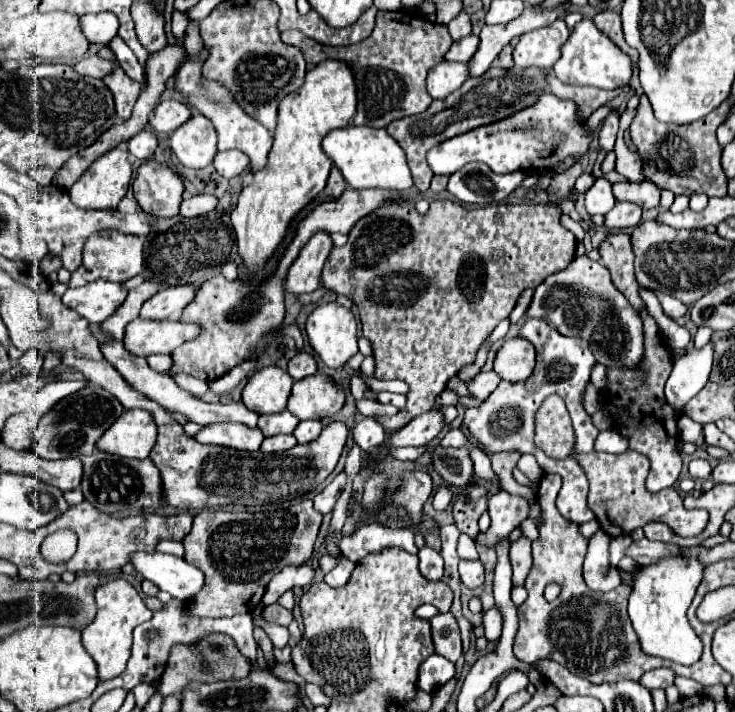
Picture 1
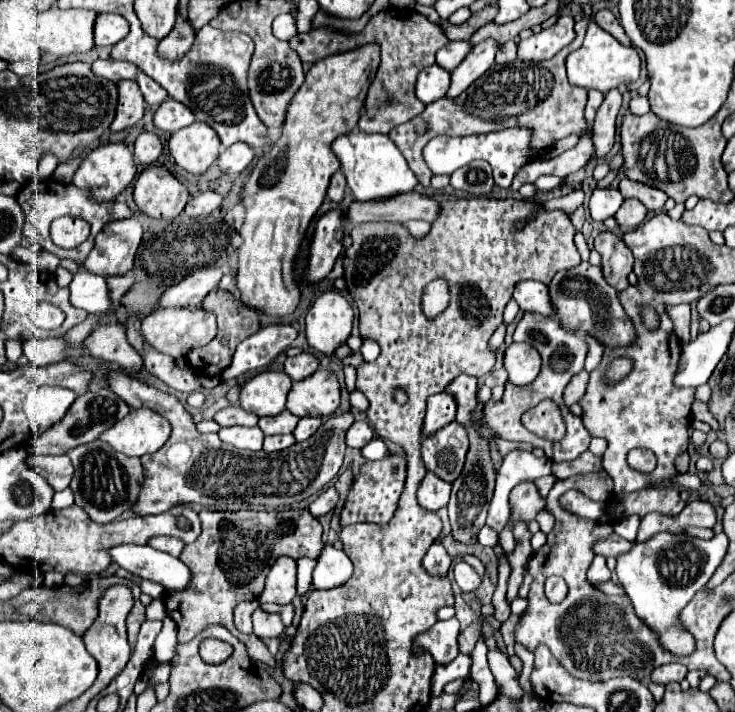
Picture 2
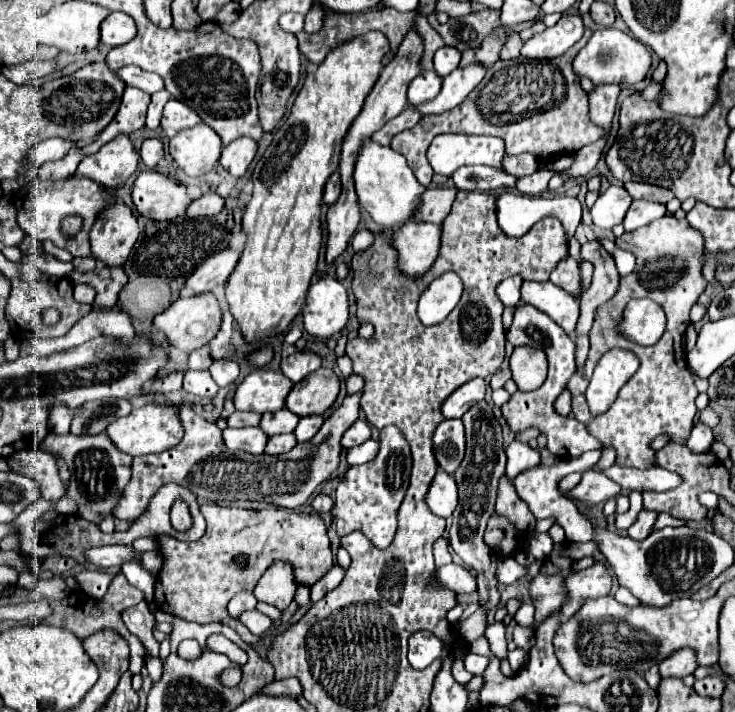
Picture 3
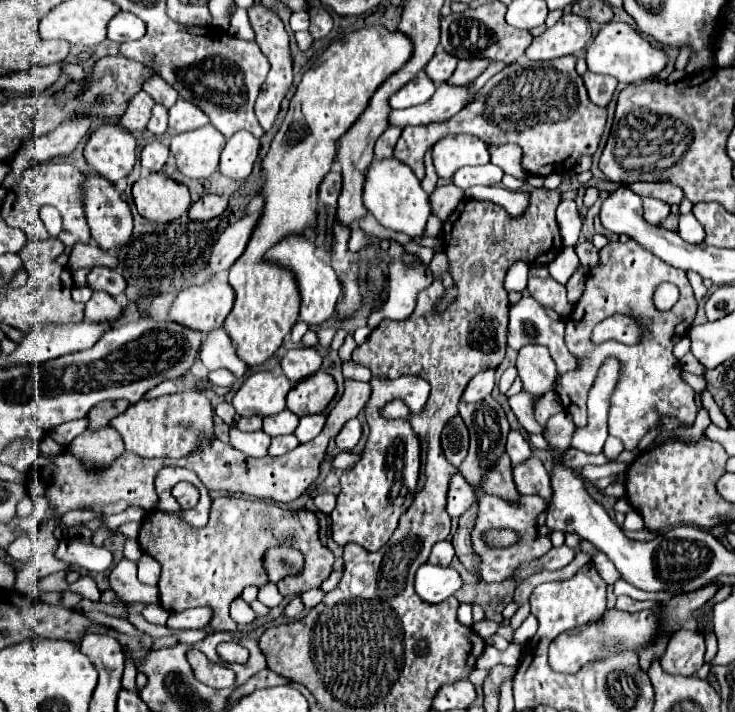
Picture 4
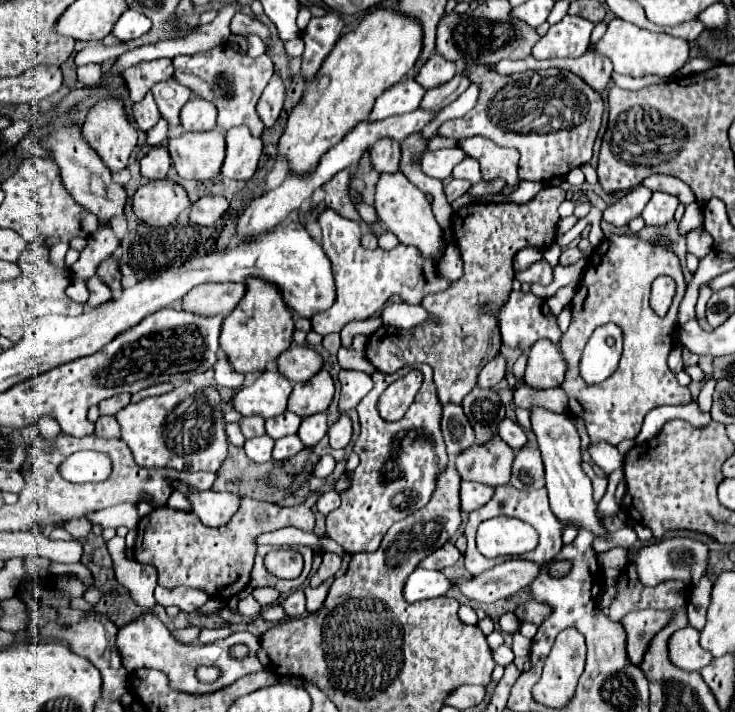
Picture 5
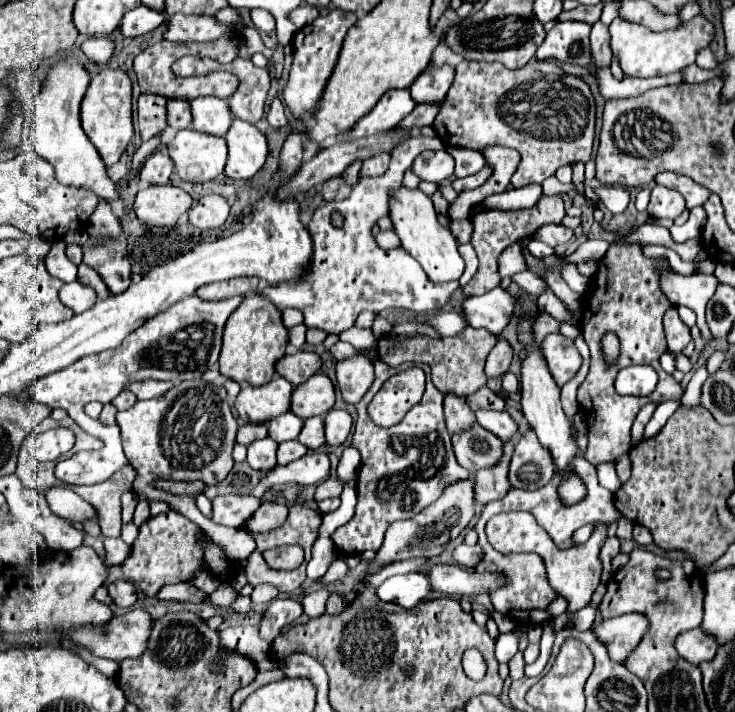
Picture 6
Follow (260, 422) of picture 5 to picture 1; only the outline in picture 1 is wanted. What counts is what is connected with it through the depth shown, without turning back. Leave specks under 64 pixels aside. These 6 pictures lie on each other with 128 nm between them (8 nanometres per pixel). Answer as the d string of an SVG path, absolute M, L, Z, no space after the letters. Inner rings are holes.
M106 340L100 344L100 352L104 354L104 358L124 376L124 380L128 380L128 384L132 384L132 388L136 388L138 392L142 392L144 396L148 396L150 400L156 400L160 406L168 408L170 412L176 412L176 414L184 414L190 422L196 422L200 426L208 426L208 424L214 424L214 422L240 422L240 424L246 424L250 428L256 426L256 420L258 420L258 414L248 410L242 402L230 402L230 404L206 404L202 400L198 400L196 396L192 396L190 392L182 390L176 386L176 382L168 376L168 374L162 374L162 372L156 372L148 366L146 358L138 358L134 354L128 354L124 344L118 342L118 340Z

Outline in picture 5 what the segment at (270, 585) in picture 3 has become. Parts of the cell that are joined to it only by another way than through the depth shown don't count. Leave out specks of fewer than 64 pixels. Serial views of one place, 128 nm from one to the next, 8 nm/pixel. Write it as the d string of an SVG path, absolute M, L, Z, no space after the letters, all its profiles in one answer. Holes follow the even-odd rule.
M266 586L266 588L254 588L252 596L256 598L256 602L258 602L260 606L272 606L272 604L278 602L280 592L276 592L276 588L268 588L268 586Z

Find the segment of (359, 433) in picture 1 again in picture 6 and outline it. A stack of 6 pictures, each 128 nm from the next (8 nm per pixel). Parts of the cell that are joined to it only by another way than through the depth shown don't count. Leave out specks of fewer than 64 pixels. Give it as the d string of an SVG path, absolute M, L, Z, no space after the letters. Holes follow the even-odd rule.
M330 410L324 416L324 432L326 432L326 444L340 446L352 428L352 418L346 410Z

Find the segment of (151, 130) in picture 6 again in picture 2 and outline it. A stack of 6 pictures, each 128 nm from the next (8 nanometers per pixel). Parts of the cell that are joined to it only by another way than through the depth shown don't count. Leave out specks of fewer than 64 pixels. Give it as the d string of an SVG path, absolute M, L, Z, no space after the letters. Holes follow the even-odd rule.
M132 80L118 82L118 92L120 92L120 98L118 98L114 121L110 126L112 132L122 132L136 126L146 112L146 102L136 82Z

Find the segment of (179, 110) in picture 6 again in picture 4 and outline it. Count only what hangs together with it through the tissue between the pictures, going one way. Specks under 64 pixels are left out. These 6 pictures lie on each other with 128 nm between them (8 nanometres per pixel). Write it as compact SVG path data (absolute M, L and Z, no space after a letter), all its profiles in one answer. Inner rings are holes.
M160 76L150 78L144 84L144 92L148 92L154 98L154 102L158 102L166 108L172 108L172 104L178 100L178 92L168 82L164 82Z

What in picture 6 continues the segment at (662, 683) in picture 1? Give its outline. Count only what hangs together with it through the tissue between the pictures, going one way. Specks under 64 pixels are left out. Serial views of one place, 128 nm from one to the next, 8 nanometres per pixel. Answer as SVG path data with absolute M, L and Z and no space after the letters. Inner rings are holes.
M692 628L682 632L676 638L676 650L684 660L698 666L700 662L714 658L718 644L716 644L716 638L706 634L702 628Z

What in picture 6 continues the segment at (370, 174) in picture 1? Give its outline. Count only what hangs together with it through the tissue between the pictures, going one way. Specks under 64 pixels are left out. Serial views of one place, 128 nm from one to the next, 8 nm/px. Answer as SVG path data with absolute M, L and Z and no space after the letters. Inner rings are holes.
M402 186L400 190L392 192L390 218L394 224L394 232L402 242L402 248L420 262L420 266L428 274L428 280L432 280L434 284L442 284L442 282L458 280L462 276L466 264L460 258L456 238L452 236L450 230L440 226L434 204L422 190L408 190Z

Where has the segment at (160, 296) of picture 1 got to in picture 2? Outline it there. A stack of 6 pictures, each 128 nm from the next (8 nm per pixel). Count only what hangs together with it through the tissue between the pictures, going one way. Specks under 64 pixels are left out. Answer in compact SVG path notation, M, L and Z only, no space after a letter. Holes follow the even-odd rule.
M202 268L198 272L194 272L192 276L184 278L180 284L170 286L162 300L160 306L202 306L202 300L218 286L222 278L222 270L220 268Z

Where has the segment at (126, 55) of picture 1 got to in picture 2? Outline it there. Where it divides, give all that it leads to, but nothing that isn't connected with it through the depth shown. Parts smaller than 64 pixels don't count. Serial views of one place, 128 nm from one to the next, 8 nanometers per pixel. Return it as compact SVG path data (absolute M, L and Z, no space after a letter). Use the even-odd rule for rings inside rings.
M140 70L140 76L138 76L136 82L138 82L138 86L142 88L144 98L146 98L146 102L148 102L150 106L158 106L158 104L162 104L162 102L168 98L168 92L164 92L164 88L162 88L160 84L156 84L152 78L144 76L142 70Z

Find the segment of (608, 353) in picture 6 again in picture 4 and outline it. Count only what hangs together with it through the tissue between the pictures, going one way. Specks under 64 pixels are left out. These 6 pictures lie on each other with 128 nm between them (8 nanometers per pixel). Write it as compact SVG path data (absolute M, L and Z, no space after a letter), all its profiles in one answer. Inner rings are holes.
M532 296L520 298L516 304L510 306L510 324L508 324L508 346L514 350L520 350L526 344L542 344L550 350L556 366L558 366L558 376L562 376L568 370L578 368L578 360L568 352L564 344L564 318L558 316L552 308L540 306ZM630 316L606 318L595 326L591 336L595 345L610 339L626 345L634 345L634 340L638 338L640 338L640 328L636 326L636 320L632 320Z

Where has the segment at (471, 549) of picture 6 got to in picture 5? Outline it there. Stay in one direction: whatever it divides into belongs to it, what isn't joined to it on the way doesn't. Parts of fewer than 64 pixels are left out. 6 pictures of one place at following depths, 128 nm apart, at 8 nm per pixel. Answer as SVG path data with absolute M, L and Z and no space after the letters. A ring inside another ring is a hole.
M446 542L440 550L432 552L430 556L426 556L418 566L420 568L426 568L426 570L442 570L446 566L454 566L460 558L462 558L462 552L456 550L454 544Z

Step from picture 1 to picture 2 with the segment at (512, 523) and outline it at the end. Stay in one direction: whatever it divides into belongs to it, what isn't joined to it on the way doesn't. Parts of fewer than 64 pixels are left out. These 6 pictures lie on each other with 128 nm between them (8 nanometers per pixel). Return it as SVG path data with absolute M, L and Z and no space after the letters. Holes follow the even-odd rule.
M520 482L510 494L512 518L532 522L540 512L546 512L546 500L540 496L534 482ZM508 524L508 526L500 532L500 546L502 546L502 550L504 550L506 554L510 554L510 552L514 550L516 540L513 536L512 524Z

